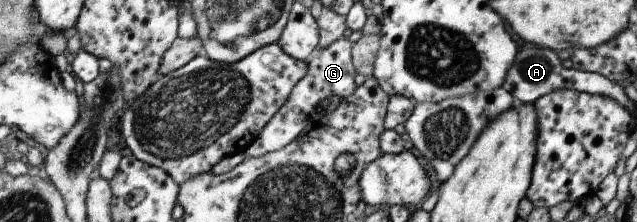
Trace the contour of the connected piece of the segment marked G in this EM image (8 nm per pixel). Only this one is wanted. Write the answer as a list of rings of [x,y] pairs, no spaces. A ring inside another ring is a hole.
[[[341,38],[327,49],[320,50],[319,56],[309,62],[308,74],[293,90],[289,101],[265,126],[264,131],[261,132],[261,135],[252,144],[252,147],[245,151],[246,157],[260,158],[268,153],[287,147],[304,131],[309,119],[318,116],[324,99],[334,95],[338,95],[341,99],[348,98],[358,88],[357,83],[355,83],[355,75],[357,75],[358,71],[353,63],[353,48],[354,44],[348,38]]]

